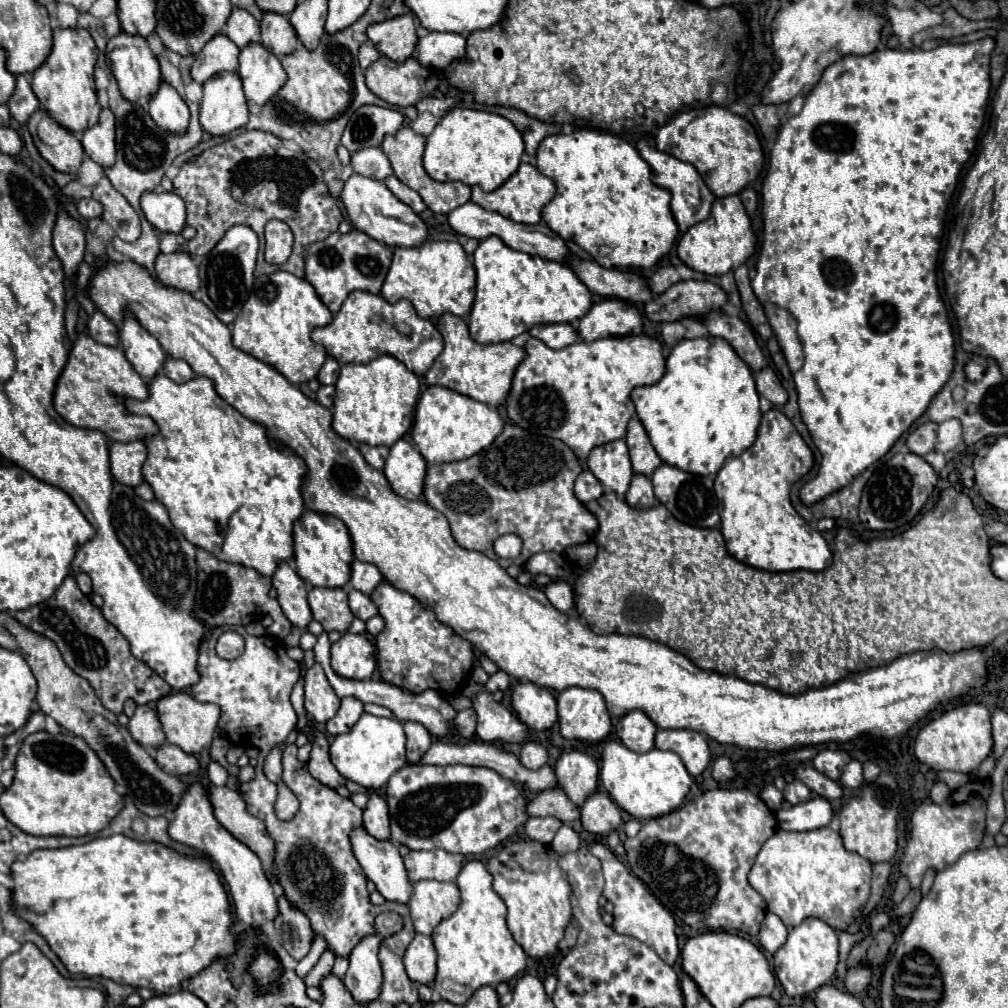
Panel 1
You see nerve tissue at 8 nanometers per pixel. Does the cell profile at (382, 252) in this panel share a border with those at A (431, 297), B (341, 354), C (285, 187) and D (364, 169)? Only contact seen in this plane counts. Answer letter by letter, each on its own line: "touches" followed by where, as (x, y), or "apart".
A: touches (387, 271)
B: touches (355, 291)
C: touches (311, 243)
D: apart

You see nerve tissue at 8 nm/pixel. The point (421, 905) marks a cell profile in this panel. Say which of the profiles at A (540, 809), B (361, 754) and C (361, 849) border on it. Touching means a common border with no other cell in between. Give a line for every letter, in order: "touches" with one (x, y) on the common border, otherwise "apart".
A: apart
B: apart
C: touches (410, 894)

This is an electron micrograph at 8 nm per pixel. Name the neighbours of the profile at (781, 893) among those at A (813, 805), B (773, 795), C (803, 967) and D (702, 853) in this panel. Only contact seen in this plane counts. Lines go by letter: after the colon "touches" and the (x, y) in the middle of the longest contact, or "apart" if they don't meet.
A: touches (804, 830)
B: apart
C: touches (818, 919)
D: touches (750, 870)

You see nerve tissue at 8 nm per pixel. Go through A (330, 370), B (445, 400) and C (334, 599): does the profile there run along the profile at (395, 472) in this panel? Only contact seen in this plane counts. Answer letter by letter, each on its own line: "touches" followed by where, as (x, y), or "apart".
A: apart
B: touches (418, 450)
C: apart

